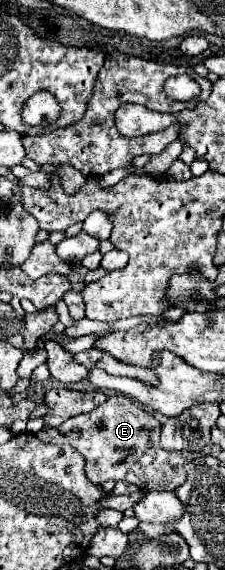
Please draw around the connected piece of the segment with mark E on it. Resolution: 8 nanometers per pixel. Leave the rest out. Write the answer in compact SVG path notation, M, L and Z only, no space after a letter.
M109 395L109 399L91 413L75 415L55 429L43 427L37 437L43 443L73 445L87 461L87 479L95 485L105 481L125 481L147 491L175 491L185 481L183 465L189 453L167 453L159 445L161 425L127 395Z

